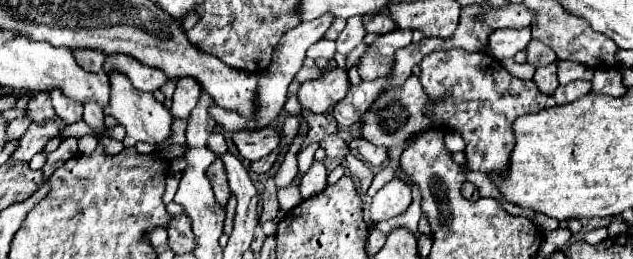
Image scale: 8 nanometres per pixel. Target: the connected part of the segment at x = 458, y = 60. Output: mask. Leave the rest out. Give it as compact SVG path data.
M435 51L421 61L421 85L429 97L429 105L423 107L425 117L437 131L455 131L465 139L465 159L471 171L503 171L507 165L511 147L515 145L511 135L511 123L515 117L525 113L537 113L545 107L545 95L535 87L533 81L523 81L511 75L501 61L483 52Z

